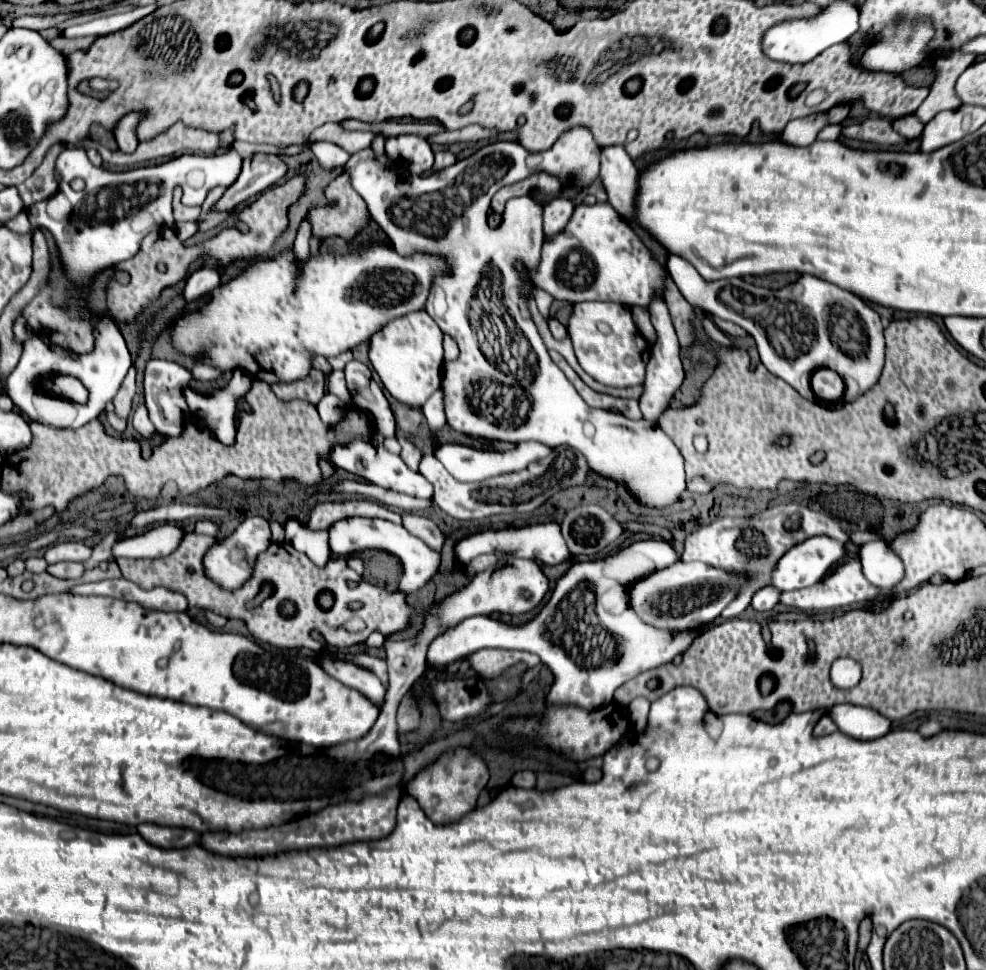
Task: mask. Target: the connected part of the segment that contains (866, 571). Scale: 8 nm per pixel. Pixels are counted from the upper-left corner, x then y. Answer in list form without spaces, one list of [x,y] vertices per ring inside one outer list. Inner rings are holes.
[[[874,540],[860,546],[858,556],[862,564],[862,574],[884,592],[888,592],[904,574],[900,558],[892,554],[892,550],[884,540]]]

